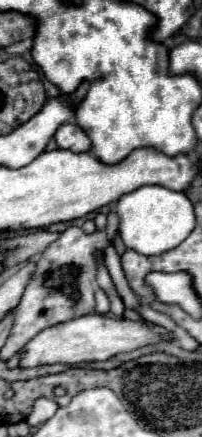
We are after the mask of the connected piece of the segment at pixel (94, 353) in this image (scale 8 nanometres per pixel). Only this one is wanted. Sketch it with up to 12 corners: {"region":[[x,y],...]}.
{"region":[[87,314],[49,326],[19,368],[83,364],[169,340],[159,326]]}

